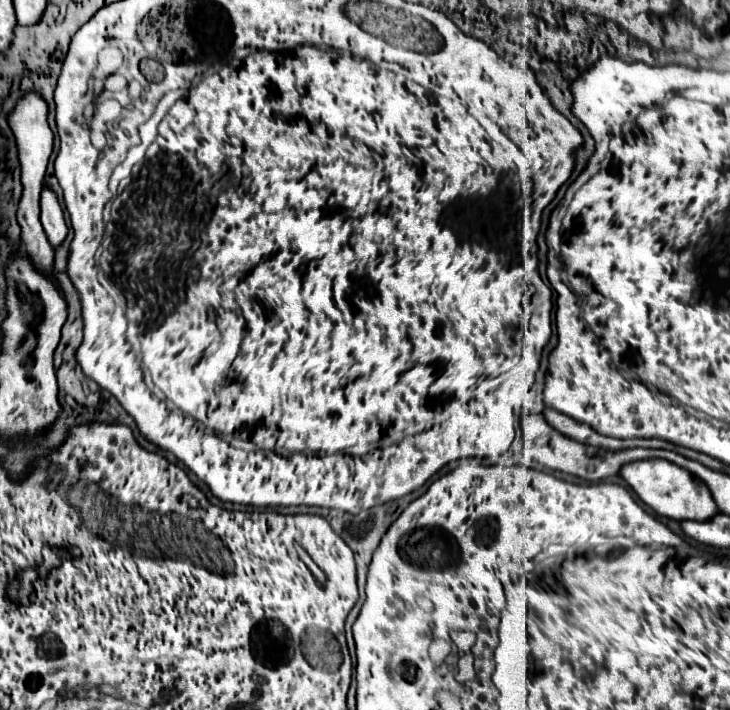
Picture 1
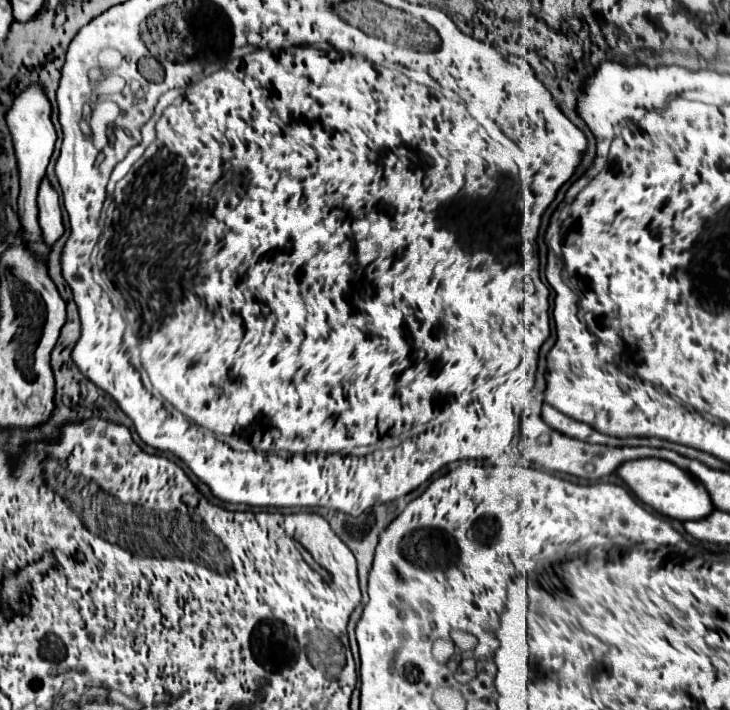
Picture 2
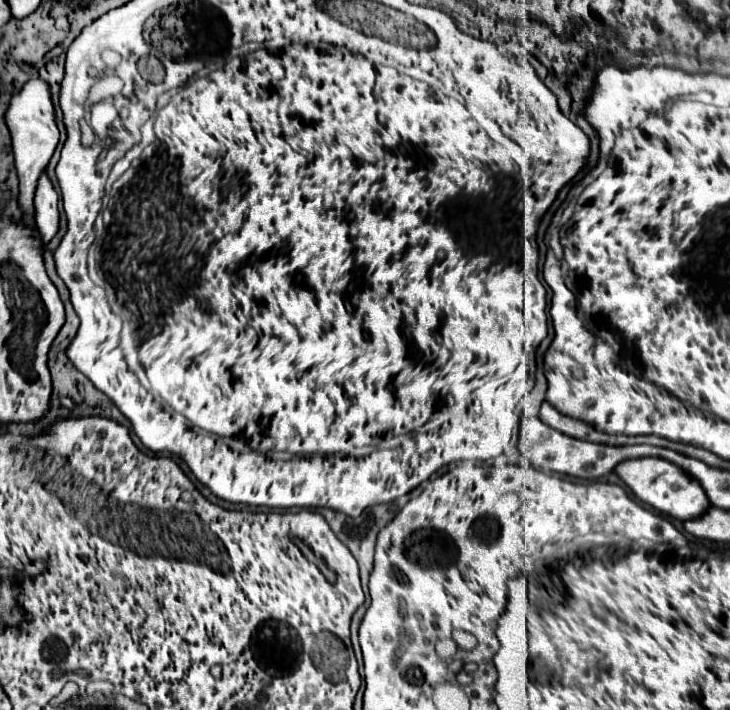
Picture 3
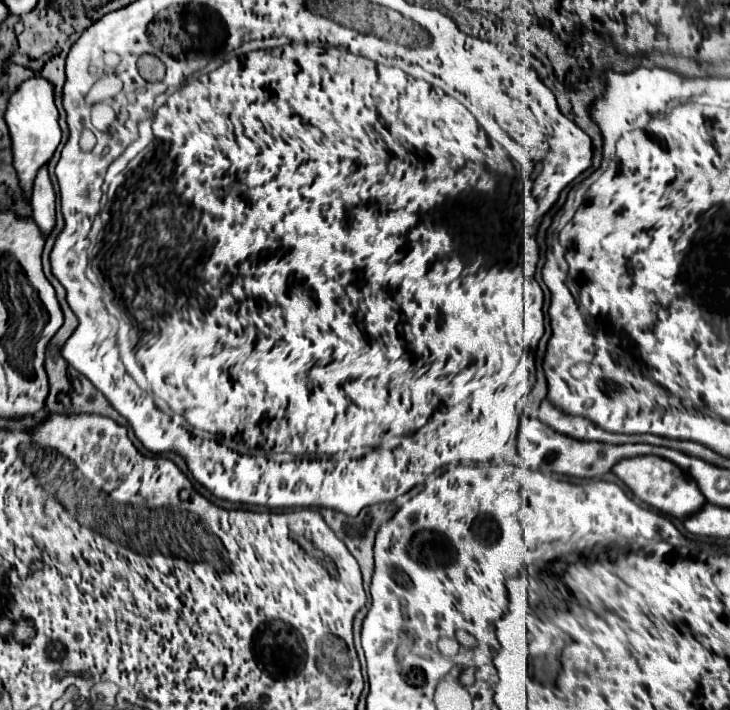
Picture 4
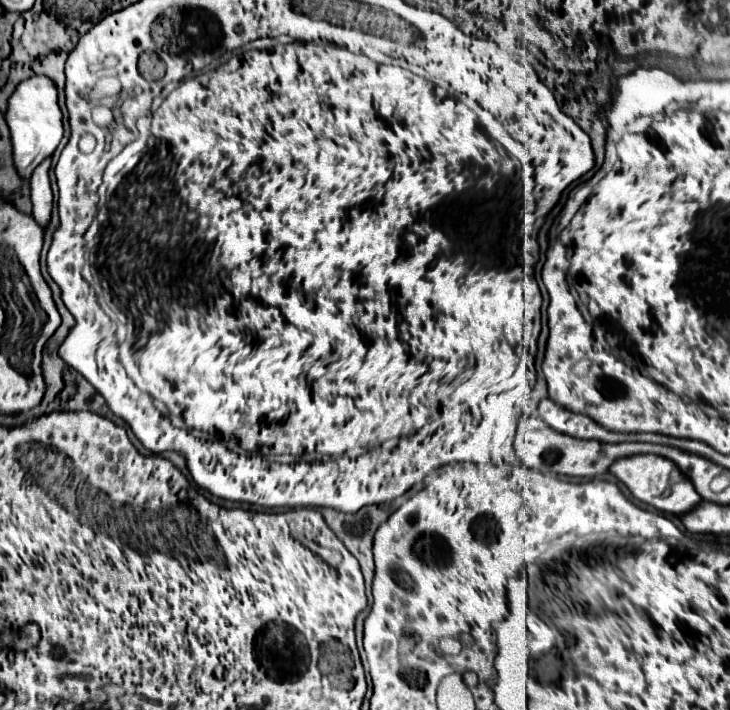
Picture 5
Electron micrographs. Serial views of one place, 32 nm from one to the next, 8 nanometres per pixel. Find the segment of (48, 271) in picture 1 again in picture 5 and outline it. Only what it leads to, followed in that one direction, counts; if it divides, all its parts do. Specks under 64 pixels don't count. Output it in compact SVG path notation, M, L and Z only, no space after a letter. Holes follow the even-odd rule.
M32 76L20 82L14 94L10 96L6 122L12 132L16 170L24 180L28 180L28 176L32 174L32 168L36 168L36 164L40 164L40 160L44 160L46 156L52 156L52 152L56 150L56 146L64 136L62 110L58 106L56 84L48 76Z

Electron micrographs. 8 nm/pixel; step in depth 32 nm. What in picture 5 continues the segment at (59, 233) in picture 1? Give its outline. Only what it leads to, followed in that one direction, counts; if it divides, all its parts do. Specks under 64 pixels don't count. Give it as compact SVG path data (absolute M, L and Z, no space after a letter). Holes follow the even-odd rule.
M50 158L42 160L30 176L30 190L32 190L32 204L34 204L32 216L42 228L48 224L52 212L52 190L50 190L48 170L50 170Z

